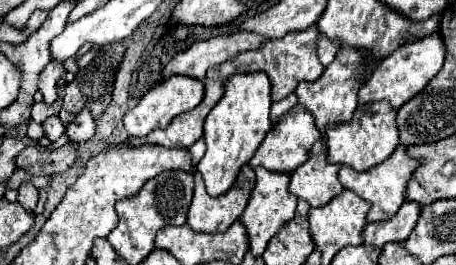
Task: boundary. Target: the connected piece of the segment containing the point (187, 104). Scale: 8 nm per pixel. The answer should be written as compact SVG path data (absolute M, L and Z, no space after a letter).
M172 75L170 79L156 83L140 99L140 103L124 115L126 131L132 137L146 137L152 129L166 127L172 117L176 117L176 115L180 115L184 111L194 109L202 99L204 99L204 83L200 79L192 79L192 77L184 77L184 75Z

